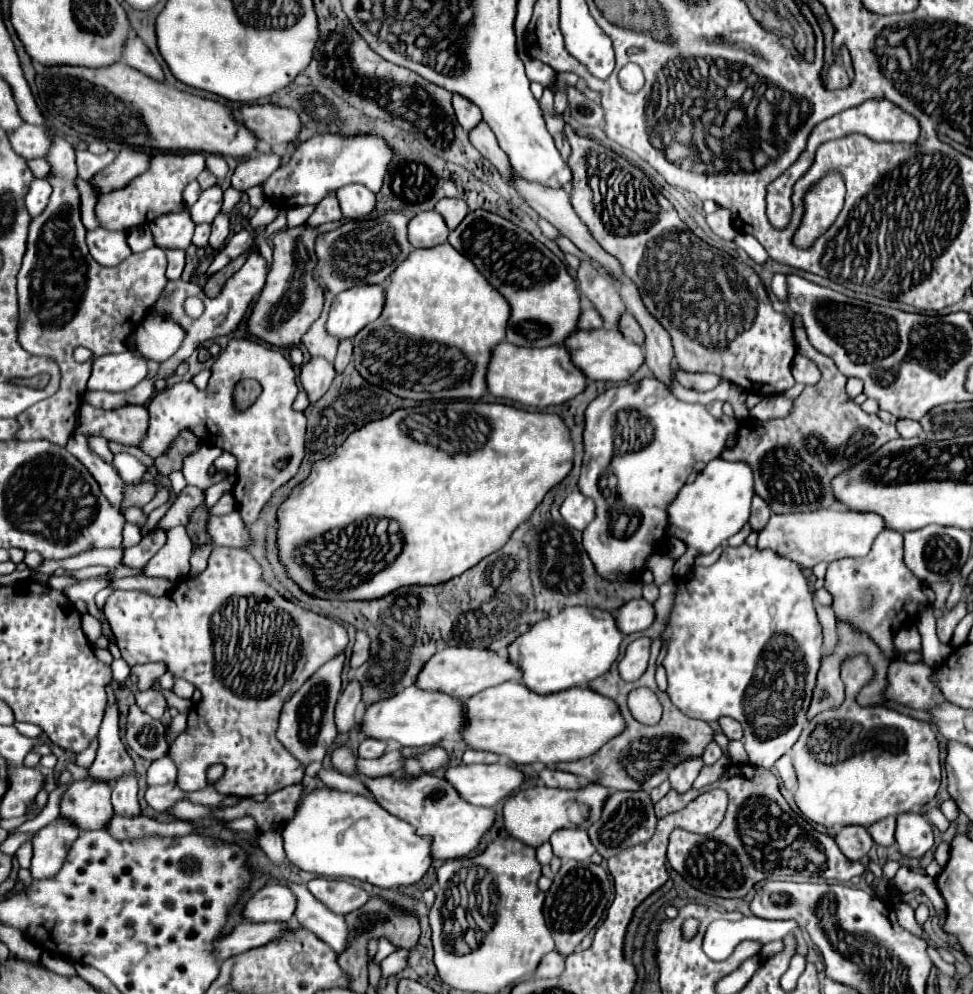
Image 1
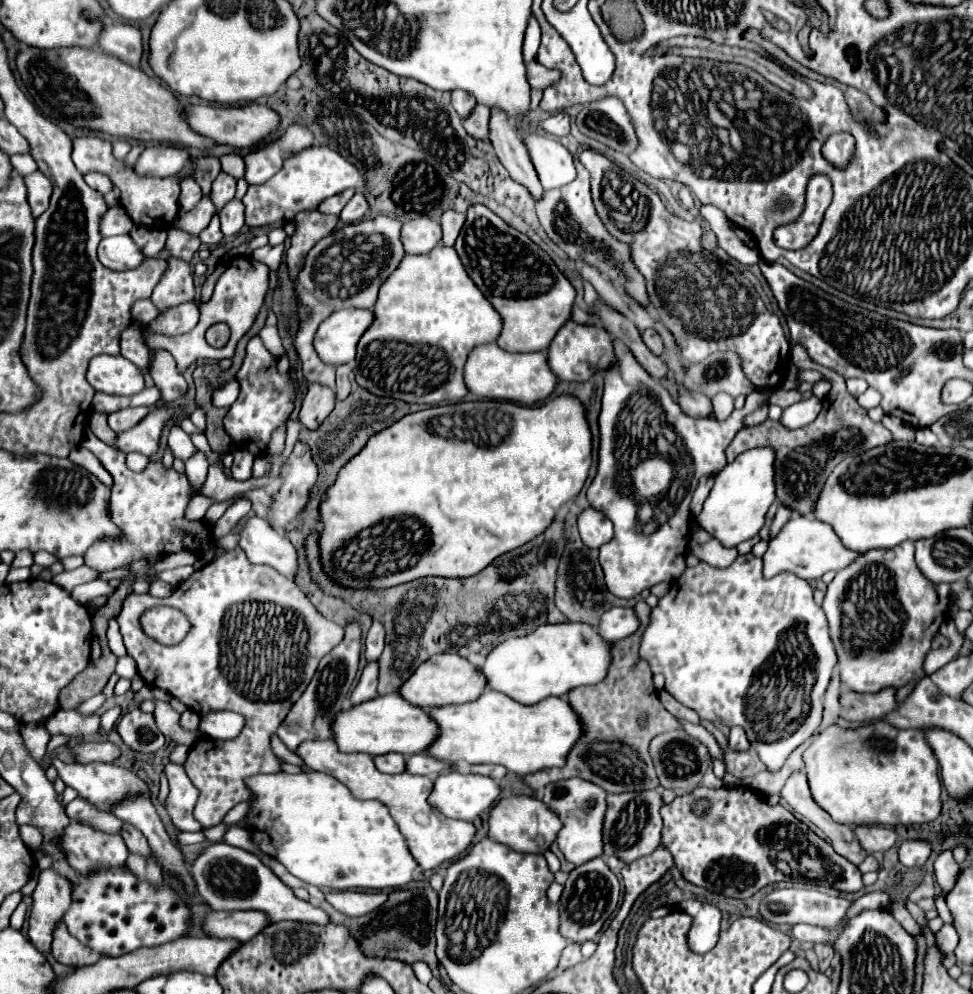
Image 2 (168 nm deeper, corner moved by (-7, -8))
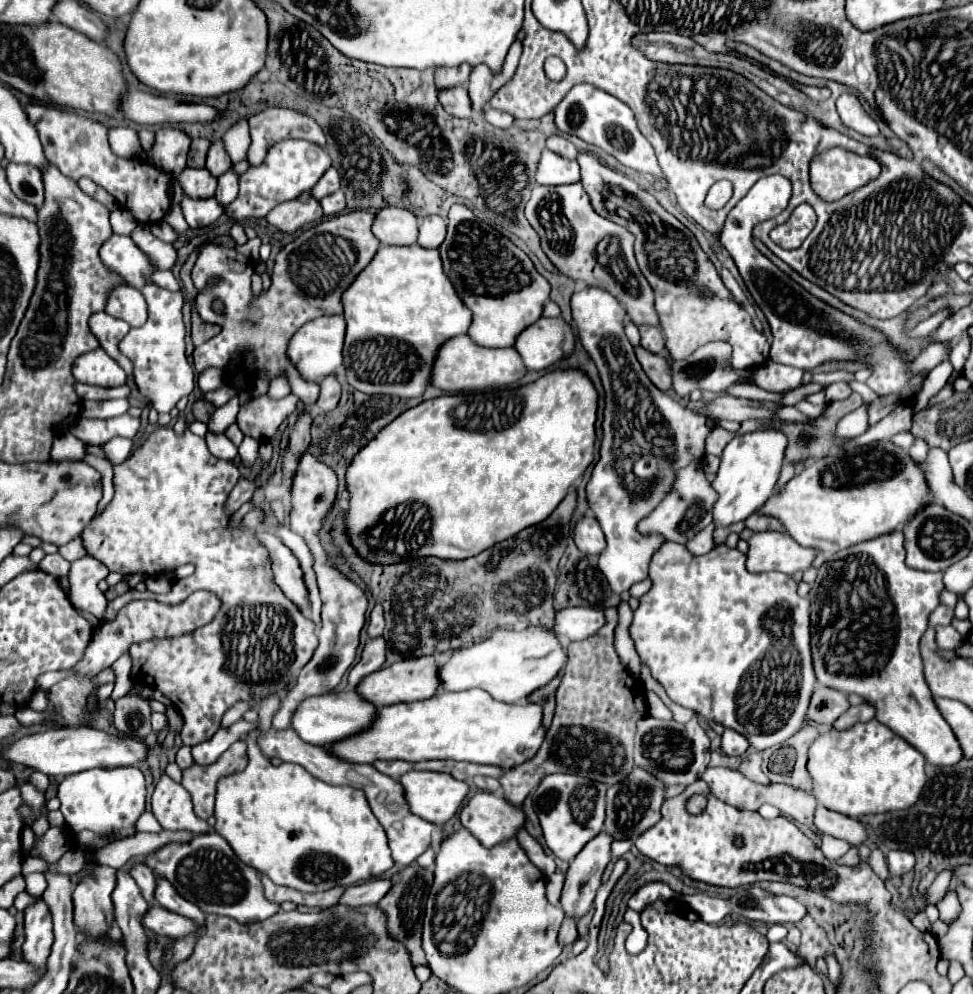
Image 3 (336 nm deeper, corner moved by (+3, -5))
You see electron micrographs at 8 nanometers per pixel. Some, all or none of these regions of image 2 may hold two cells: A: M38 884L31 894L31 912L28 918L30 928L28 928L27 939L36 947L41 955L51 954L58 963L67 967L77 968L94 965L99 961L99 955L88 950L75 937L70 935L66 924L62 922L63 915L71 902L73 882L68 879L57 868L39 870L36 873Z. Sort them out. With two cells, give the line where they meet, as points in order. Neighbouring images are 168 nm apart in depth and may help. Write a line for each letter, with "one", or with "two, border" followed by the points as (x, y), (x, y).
A: two, border (61, 921), (54, 926), (52, 932), (51, 953)

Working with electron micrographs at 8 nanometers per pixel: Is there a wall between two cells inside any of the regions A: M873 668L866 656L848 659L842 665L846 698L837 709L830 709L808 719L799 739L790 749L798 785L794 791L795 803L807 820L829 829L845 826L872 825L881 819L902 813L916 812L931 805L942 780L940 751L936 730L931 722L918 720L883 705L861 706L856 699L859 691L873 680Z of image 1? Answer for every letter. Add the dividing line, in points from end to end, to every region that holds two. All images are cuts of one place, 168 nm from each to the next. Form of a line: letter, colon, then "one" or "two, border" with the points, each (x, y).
A: one

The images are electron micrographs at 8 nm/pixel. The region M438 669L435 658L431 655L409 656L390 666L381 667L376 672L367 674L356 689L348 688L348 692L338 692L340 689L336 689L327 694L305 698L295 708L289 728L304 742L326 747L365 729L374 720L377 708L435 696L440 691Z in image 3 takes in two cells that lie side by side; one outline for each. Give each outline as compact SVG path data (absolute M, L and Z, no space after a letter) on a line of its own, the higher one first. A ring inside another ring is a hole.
M409 656L390 666L385 666L367 674L360 684L356 686L355 692L361 699L366 700L377 708L391 706L404 702L416 702L435 696L439 693L438 667L433 656Z
M348 688L348 692L338 692L339 690L309 696L302 700L291 716L289 728L292 728L304 742L322 747L365 729L371 720L374 720L377 707L361 699L355 689Z

